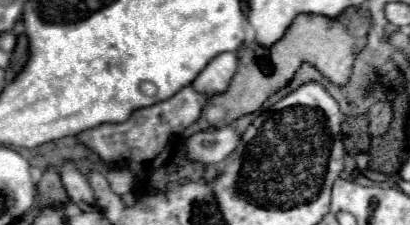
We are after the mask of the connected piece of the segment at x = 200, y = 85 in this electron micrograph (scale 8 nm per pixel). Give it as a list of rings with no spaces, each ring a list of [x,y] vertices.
[[[223,52],[215,56],[203,70],[201,74],[193,80],[195,90],[211,96],[217,92],[223,92],[229,86],[229,80],[233,78],[237,70],[237,56],[235,52]]]

